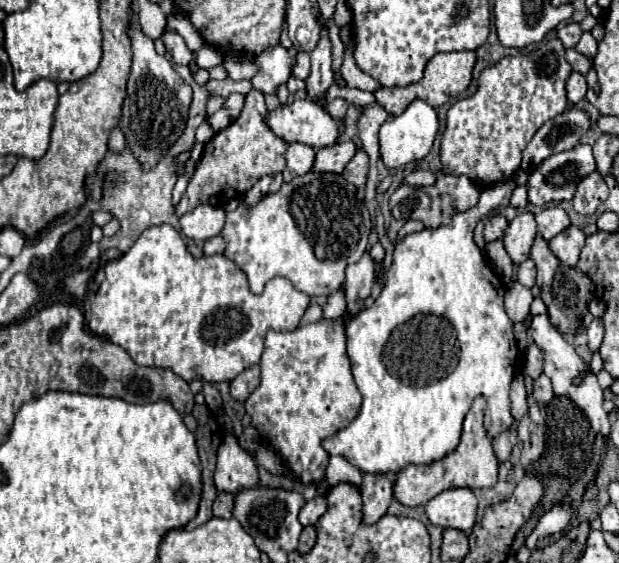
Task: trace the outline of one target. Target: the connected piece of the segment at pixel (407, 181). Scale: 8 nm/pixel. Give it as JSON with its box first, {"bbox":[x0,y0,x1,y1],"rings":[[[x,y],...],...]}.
{"bbox":[402,169,436,187],"rings":[[[422,169],[412,171],[410,175],[406,175],[406,177],[402,179],[402,183],[404,183],[404,185],[412,185],[412,187],[424,187],[424,185],[432,185],[434,181],[436,181],[434,173],[432,173],[432,171],[422,171]]]}

